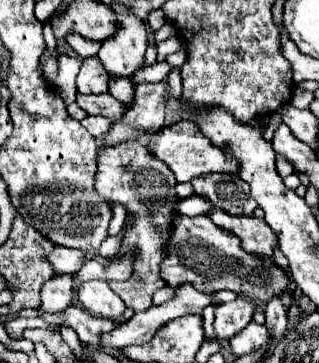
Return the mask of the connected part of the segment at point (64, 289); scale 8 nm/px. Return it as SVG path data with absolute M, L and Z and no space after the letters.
M62 275L58 279L50 279L44 283L42 291L40 291L40 313L58 313L64 311L74 297L74 287L72 287L72 277L70 275Z

